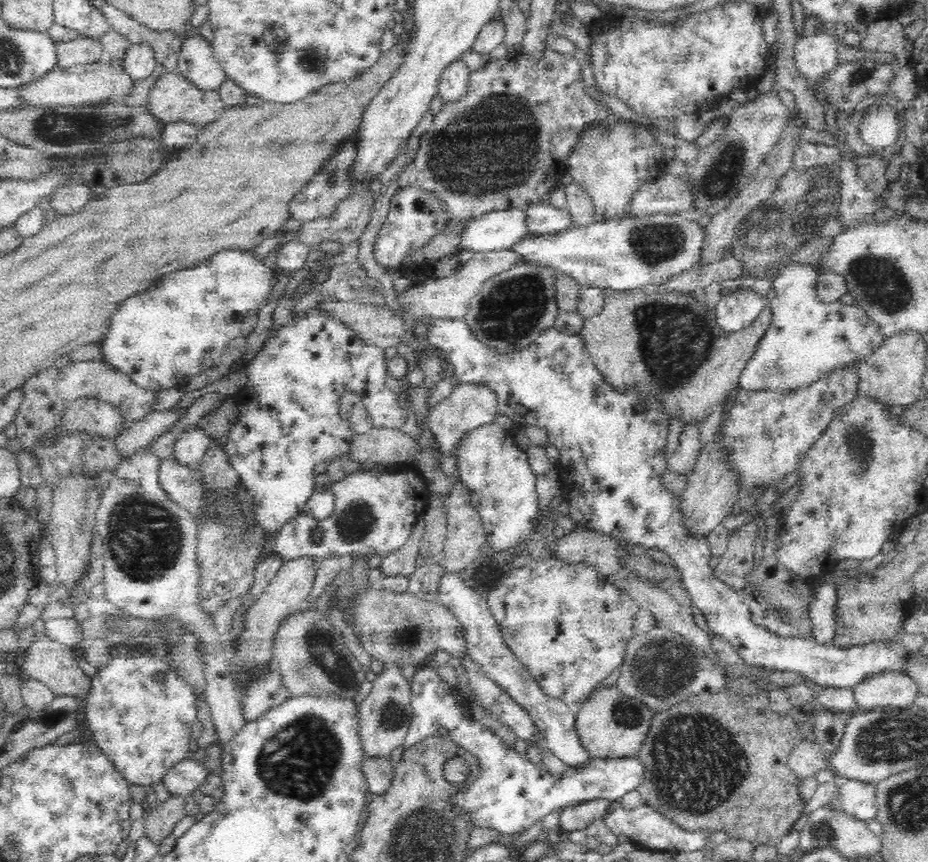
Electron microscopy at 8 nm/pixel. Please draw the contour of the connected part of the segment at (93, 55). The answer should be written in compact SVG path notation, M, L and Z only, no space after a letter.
M76 37L74 40L57 42L59 66L68 68L77 64L90 64L103 60L101 39Z

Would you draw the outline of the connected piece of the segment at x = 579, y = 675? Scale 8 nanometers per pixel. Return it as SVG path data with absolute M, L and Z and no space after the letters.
M550 558L547 561L530 560L526 566L510 570L508 576L494 590L490 590L486 594L486 597L494 618L496 618L498 624L502 627L505 643L512 649L514 655L528 668L532 676L537 678L538 683L542 685L542 689L548 695L556 699L560 698L573 706L582 704L594 692L594 689L600 686L599 683L609 677L616 668L623 664L626 647L635 636L634 632L636 630L634 630L634 624L636 624L636 614L638 614L638 610L640 609L634 600L628 595L620 593L614 585L608 582L601 582L594 567L586 565L586 563L570 564L554 558Z

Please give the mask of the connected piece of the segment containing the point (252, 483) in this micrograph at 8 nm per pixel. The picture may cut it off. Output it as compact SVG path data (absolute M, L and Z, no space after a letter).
M319 302L316 306L312 306L308 311L304 312L298 320L292 320L284 326L280 326L276 332L266 336L265 343L263 344L262 350L253 355L253 359L246 363L244 368L248 373L248 377L252 380L252 384L257 384L257 382L262 382L266 388L262 390L262 394L259 397L253 397L253 402L251 405L246 406L246 416L242 416L236 424L236 428L231 428L228 435L228 440L225 443L225 449L227 450L228 457L230 457L230 463L234 466L237 473L239 474L239 480L242 480L242 484L253 494L255 500L257 501L257 517L262 524L262 527L266 528L268 531L278 531L281 526L288 522L291 518L297 517L304 511L304 506L306 502L310 500L310 496L314 494L316 486L316 475L319 470L324 467L329 461L337 458L342 458L348 456L353 438L355 433L348 428L348 424L339 415L339 408L341 405L342 395L346 391L352 391L356 397L361 397L367 400L368 409L371 411L374 426L381 429L392 429L392 430L402 430L406 426L406 420L412 412L412 396L410 396L410 384L406 381L400 381L400 378L392 376L390 369L388 368L388 360L386 356L386 351L381 346L376 346L375 344L370 344L363 336L360 336L354 329L350 328L350 325L346 325L346 321L340 321L334 319L328 311L323 307L324 302Z

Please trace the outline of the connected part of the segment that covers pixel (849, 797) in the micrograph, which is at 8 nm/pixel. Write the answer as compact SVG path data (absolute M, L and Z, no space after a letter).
M848 779L839 787L840 809L861 821L878 815L877 783Z

